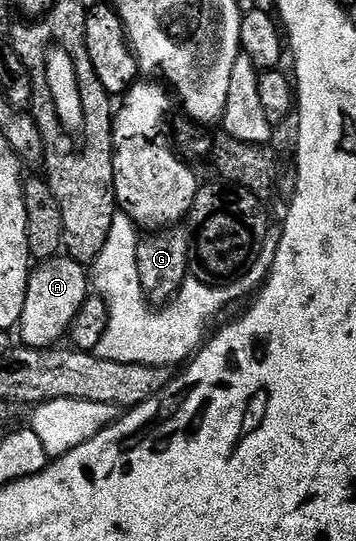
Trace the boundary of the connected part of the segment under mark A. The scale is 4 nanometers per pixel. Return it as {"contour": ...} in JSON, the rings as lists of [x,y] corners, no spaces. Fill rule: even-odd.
{"contour":[[[54,257],[42,260],[32,270],[27,282],[27,296],[25,297],[25,309],[21,313],[17,324],[17,335],[21,338],[22,346],[25,347],[53,347],[60,342],[59,338],[66,336],[73,325],[73,317],[81,309],[81,305],[89,294],[89,271],[84,264],[78,263],[70,257]]]}

